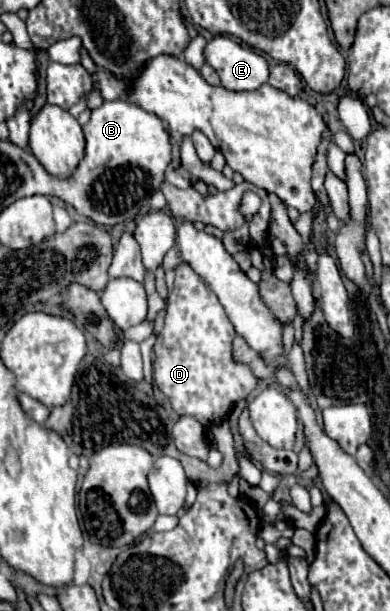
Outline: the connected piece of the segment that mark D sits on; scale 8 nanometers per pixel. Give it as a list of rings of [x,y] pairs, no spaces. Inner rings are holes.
[[[182,263],[176,267],[176,279],[174,289],[168,297],[168,309],[164,317],[164,327],[158,333],[156,345],[154,345],[154,383],[158,389],[170,399],[172,409],[178,415],[194,415],[204,425],[220,423],[228,413],[232,411],[234,403],[238,399],[246,399],[246,395],[256,387],[258,379],[252,375],[248,365],[236,363],[232,359],[232,339],[236,331],[230,323],[224,307],[220,305],[218,297],[212,293],[212,289],[192,271],[188,263]]]

